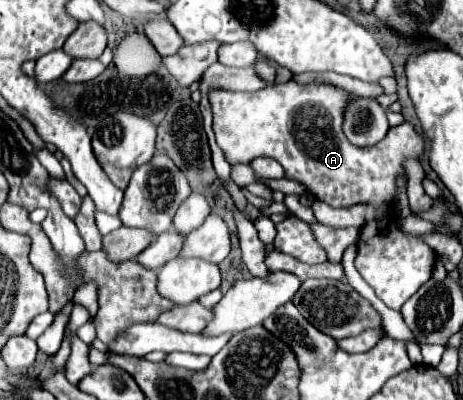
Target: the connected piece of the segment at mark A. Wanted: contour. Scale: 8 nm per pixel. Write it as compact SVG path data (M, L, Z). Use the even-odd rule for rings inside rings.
M295 80L265 86L255 92L229 92L229 90L209 92L209 102L213 110L213 120L215 120L215 138L231 166L249 164L249 160L259 156L275 158L283 166L285 178L297 180L299 184L307 186L307 190L321 202L333 208L343 208L353 204L371 204L377 212L383 212L393 208L399 178L407 180L403 162L407 158L421 160L425 152L425 138L423 134L415 130L411 122L403 122L401 126L391 128L387 132L387 138L383 138L375 146L369 146L369 148L353 146L341 130L343 110L349 100L351 100L349 92L341 88L333 88L327 84L297 84Z

